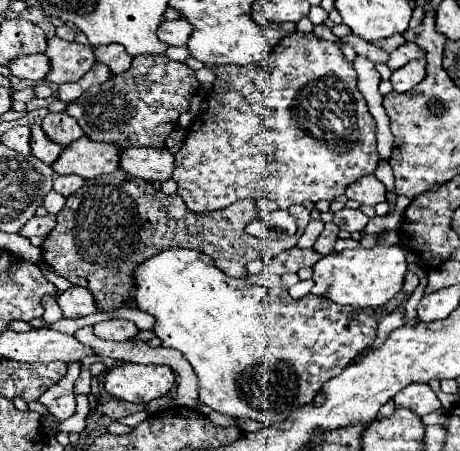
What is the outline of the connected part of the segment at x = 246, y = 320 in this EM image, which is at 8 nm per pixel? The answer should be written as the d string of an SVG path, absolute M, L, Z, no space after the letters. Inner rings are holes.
M166 248L162 252L158 252L156 256L144 260L140 264L140 268L136 268L136 280L134 280L134 304L136 308L140 308L142 312L150 314L156 318L152 332L160 338L164 348L174 348L180 350L180 354L192 364L196 378L198 378L198 398L202 404L210 406L212 410L220 412L220 414L228 414L234 418L250 418L260 422L262 426L270 426L276 422L284 422L292 408L298 408L300 404L308 404L314 400L316 392L322 388L322 384L334 376L338 376L344 366L348 366L364 348L372 346L372 342L376 340L376 326L378 320L372 318L370 314L366 314L364 310L352 308L352 306L338 306L332 304L330 300L320 300L320 296L304 296L302 300L294 300L288 290L284 288L280 276L270 274L270 272L260 272L256 276L246 276L246 278L232 278L226 276L224 272L220 272L214 264L212 258L208 258L208 254L196 252L196 250L188 250L188 248Z

